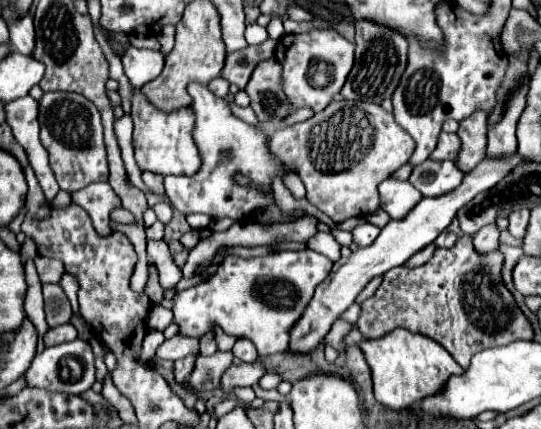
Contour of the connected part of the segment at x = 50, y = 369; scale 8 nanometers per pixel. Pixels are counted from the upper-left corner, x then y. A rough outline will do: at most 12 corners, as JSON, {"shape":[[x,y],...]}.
{"shape":[[83,339],[45,349],[29,387],[79,395],[95,383],[95,355]]}

